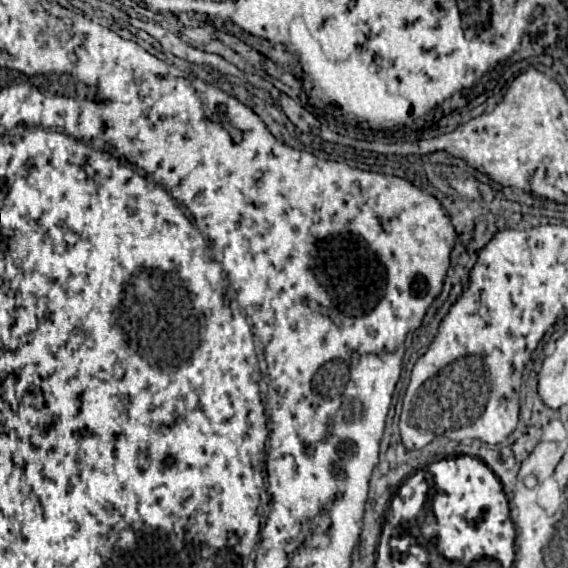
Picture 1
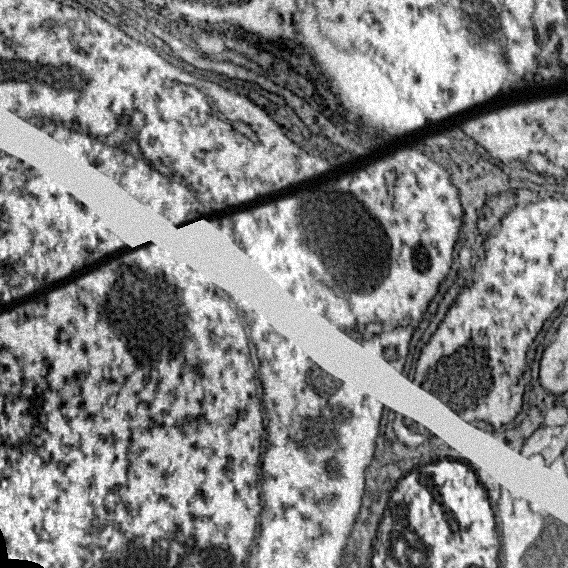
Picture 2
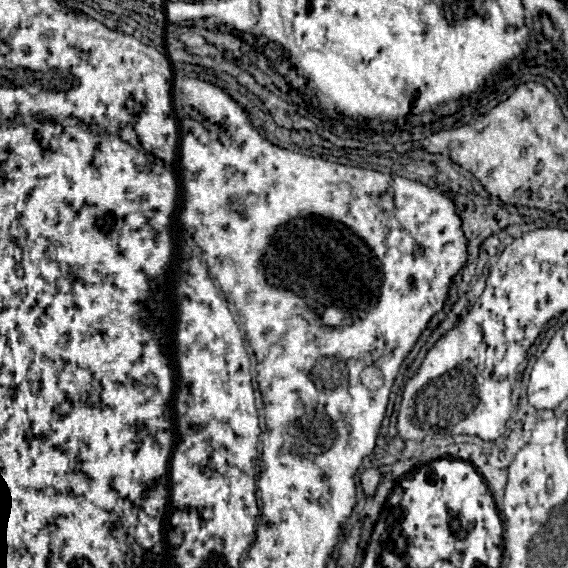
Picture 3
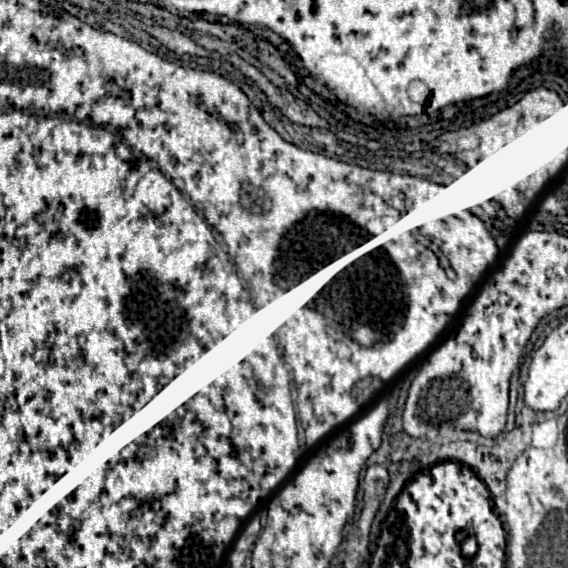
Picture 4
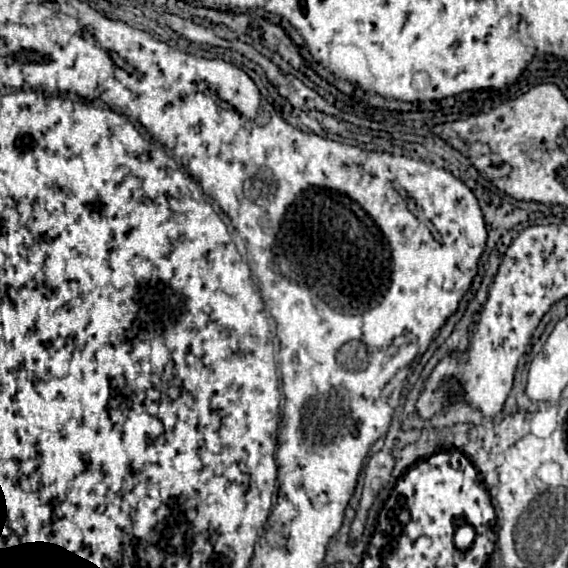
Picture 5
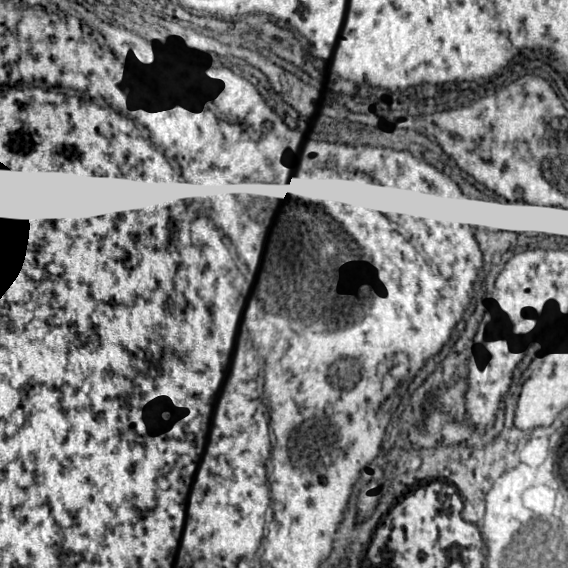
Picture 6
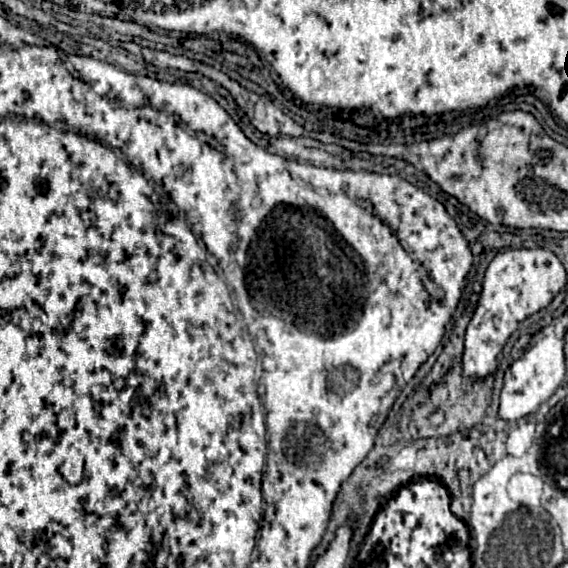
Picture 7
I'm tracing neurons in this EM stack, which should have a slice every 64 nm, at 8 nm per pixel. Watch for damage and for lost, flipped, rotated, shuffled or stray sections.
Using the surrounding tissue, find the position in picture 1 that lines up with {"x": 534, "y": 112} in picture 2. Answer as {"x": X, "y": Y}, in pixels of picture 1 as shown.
{"x": 538, "y": 143}

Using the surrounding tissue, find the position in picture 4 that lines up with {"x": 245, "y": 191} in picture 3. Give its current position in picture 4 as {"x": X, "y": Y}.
{"x": 263, "y": 188}

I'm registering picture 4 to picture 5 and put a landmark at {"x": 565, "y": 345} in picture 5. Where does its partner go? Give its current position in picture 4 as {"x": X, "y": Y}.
{"x": 558, "y": 354}

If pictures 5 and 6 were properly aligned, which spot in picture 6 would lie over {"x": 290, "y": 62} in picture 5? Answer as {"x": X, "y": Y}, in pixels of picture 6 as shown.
{"x": 295, "y": 66}

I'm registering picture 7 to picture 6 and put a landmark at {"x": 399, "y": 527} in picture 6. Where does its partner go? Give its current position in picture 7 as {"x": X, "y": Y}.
{"x": 390, "y": 520}

